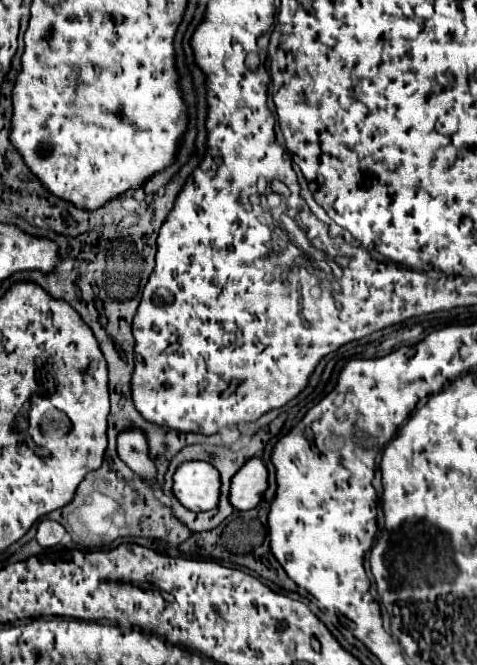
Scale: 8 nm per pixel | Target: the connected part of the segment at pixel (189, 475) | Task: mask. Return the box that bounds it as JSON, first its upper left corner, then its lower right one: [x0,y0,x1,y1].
[173,460,221,512]

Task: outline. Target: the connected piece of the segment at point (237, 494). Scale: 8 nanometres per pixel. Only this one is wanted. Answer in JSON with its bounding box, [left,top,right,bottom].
[229,456,269,510]

